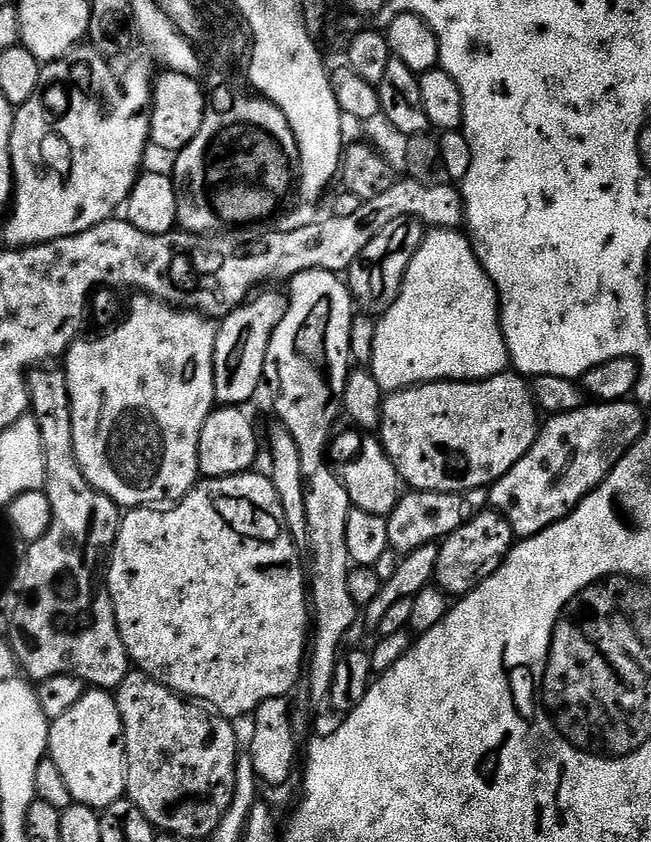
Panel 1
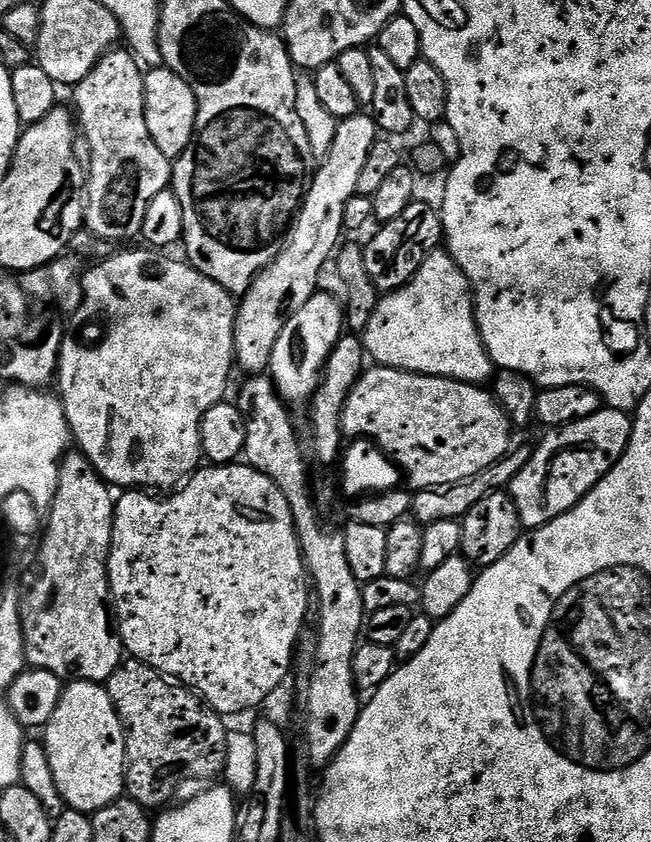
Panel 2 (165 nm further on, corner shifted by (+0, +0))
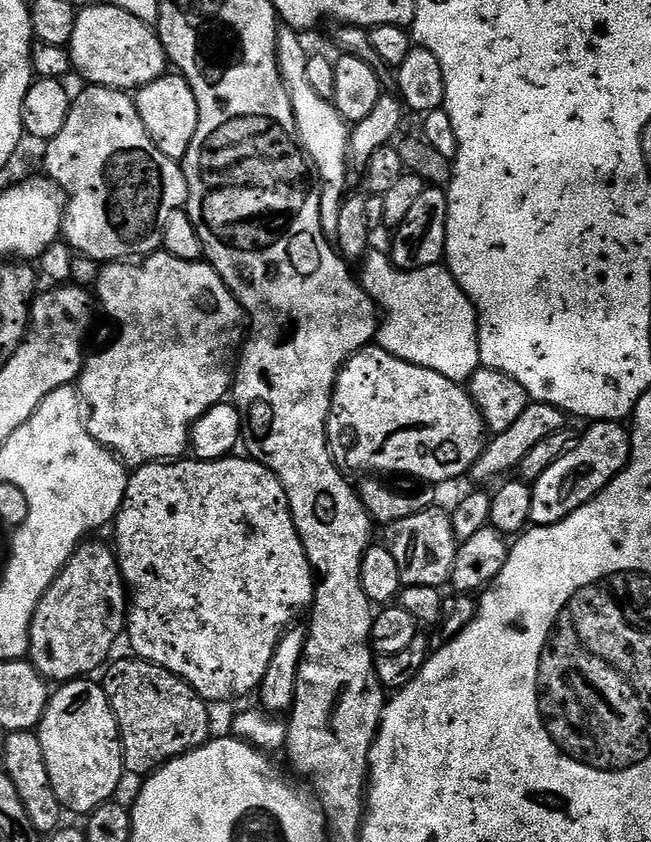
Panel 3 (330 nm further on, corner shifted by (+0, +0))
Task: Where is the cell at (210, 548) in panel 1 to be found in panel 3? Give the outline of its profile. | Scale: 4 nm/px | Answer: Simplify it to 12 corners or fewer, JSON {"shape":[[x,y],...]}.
{"shape":[[254,459],[135,469],[139,659],[253,695],[312,567]]}

